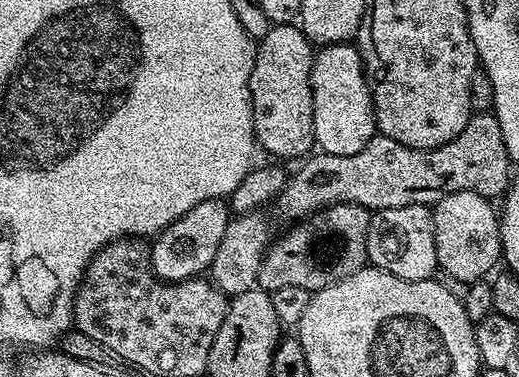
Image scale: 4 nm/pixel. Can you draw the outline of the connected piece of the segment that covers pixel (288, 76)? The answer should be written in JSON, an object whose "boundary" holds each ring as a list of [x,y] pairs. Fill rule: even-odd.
{"boundary":[[[277,23],[258,40],[254,69],[250,73],[254,139],[273,155],[273,160],[305,158],[316,147],[312,104],[313,44],[299,26]]]}

